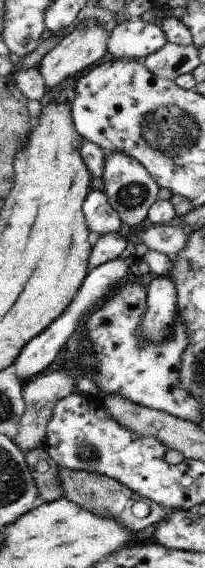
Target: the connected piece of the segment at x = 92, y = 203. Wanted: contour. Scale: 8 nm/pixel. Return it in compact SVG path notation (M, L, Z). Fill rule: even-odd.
M92 189L83 202L83 213L90 229L88 240L93 244L103 234L115 233L120 230L121 218L112 208L104 189Z

